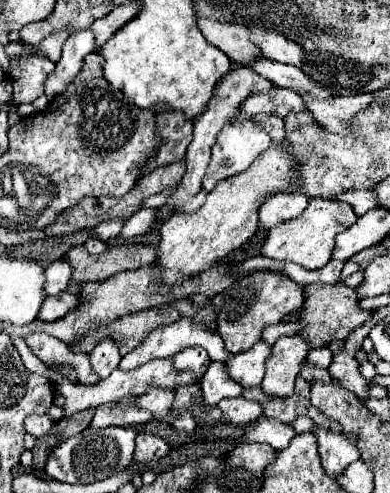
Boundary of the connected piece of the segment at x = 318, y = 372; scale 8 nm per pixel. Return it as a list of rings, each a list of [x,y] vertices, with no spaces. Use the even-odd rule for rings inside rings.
[[[303,361],[299,375],[307,381],[331,381],[331,375],[327,369],[321,369],[317,365],[311,365],[309,361]]]

